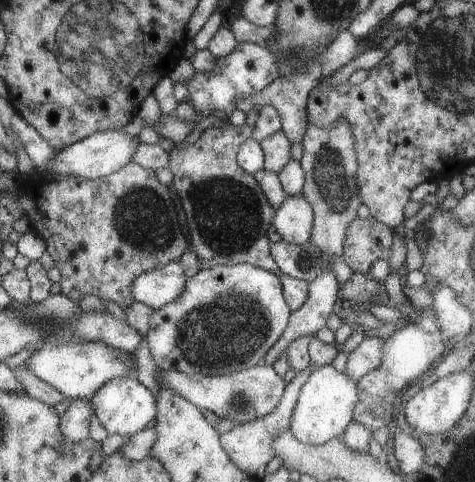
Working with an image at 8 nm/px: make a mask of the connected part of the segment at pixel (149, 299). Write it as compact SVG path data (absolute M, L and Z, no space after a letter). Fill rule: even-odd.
M172 261L164 264L162 268L142 272L132 282L132 296L150 308L162 308L184 291L187 277L183 270L179 261Z

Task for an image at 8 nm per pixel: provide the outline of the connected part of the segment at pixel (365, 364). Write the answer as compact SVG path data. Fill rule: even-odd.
M378 336L365 337L347 357L346 374L359 380L382 364L384 339Z

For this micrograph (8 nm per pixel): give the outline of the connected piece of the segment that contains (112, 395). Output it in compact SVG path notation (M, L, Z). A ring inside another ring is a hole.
M135 376L115 378L100 388L91 400L100 420L111 434L120 434L126 439L142 431L158 412L156 396Z

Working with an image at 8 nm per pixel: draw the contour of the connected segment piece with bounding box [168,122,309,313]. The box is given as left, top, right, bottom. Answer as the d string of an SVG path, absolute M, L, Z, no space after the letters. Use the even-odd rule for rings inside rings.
M221 122L209 127L193 144L178 144L169 152L168 167L174 175L174 193L182 206L185 224L192 235L192 250L200 258L200 268L206 270L225 264L248 263L276 273L282 278L283 292L291 312L298 310L309 293L309 282L284 276L270 252L268 226L275 210L258 181L240 168L239 148L252 136L254 126L235 126Z

